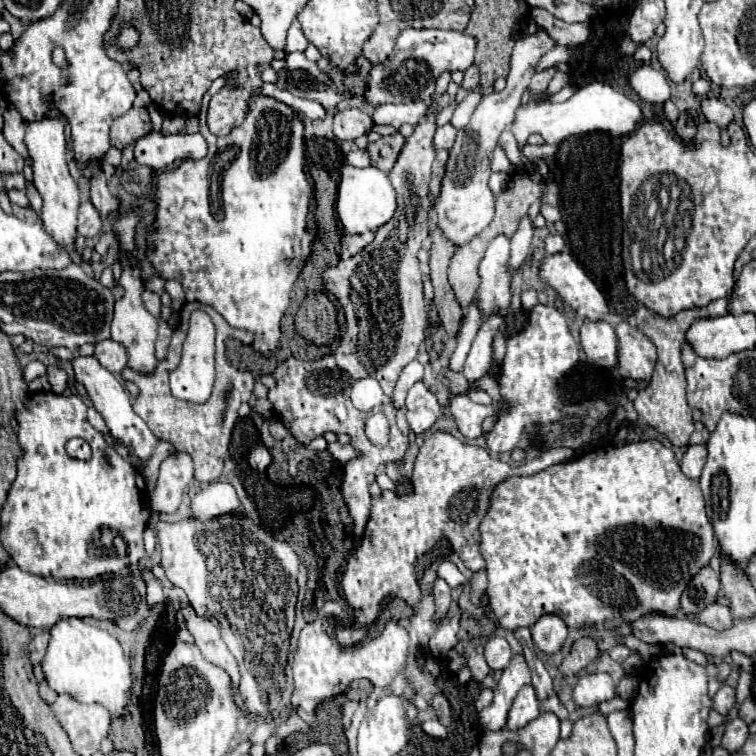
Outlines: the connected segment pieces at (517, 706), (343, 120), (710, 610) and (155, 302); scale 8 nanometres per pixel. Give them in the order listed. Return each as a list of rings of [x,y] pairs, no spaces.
[[[525,685],[513,701],[513,707],[509,711],[507,729],[511,729],[511,731],[523,729],[535,717],[539,717],[539,701],[537,701],[535,689],[531,685]]]
[[[359,109],[337,111],[333,119],[333,133],[339,139],[357,139],[373,127],[373,119]]]
[[[717,603],[709,605],[707,609],[703,609],[701,615],[699,615],[699,621],[703,625],[709,625],[711,629],[717,629],[717,631],[729,629],[729,625],[733,625],[729,607],[723,607],[723,605],[717,605]]]
[[[143,291],[143,305],[145,305],[145,309],[151,313],[151,315],[155,315],[157,319],[159,319],[159,309],[161,309],[161,301],[159,301],[159,295],[157,293],[153,293],[153,291]]]

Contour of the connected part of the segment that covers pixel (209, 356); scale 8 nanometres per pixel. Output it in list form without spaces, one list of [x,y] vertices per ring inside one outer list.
[[[197,309],[191,313],[183,361],[179,363],[177,371],[173,371],[173,375],[171,375],[171,393],[177,399],[203,403],[209,399],[209,395],[213,391],[213,381],[215,381],[215,327],[213,327],[209,315],[201,309]]]

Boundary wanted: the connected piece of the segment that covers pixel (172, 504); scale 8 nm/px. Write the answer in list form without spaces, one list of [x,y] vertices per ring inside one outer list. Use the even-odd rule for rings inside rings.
[[[187,453],[169,455],[159,467],[159,479],[155,491],[149,495],[153,511],[175,513],[181,505],[183,493],[193,479],[193,461]]]

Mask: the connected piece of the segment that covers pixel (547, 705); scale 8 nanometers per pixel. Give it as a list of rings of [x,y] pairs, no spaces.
[[[553,695],[553,697],[549,697],[547,701],[543,701],[541,703],[541,711],[549,711],[549,713],[555,713],[557,717],[559,717],[559,721],[563,721],[563,719],[569,719],[569,713],[567,713],[567,709],[561,705],[561,701],[557,699],[557,695]]]

